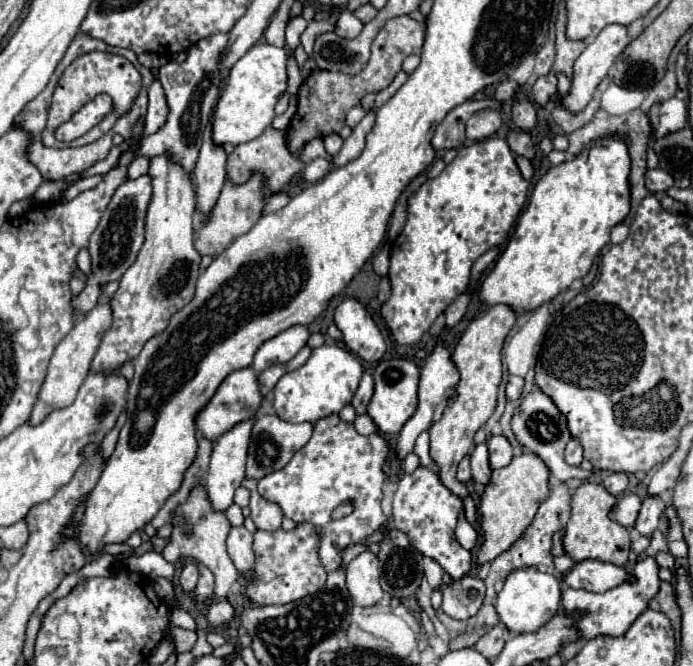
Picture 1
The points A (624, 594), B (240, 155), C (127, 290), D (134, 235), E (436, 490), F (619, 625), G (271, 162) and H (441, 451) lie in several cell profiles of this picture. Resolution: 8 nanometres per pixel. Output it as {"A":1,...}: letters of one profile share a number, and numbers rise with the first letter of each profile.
{"A":1,"B":2,"C":3,"D":4,"E":5,"F":1,"G":2,"H":6}

